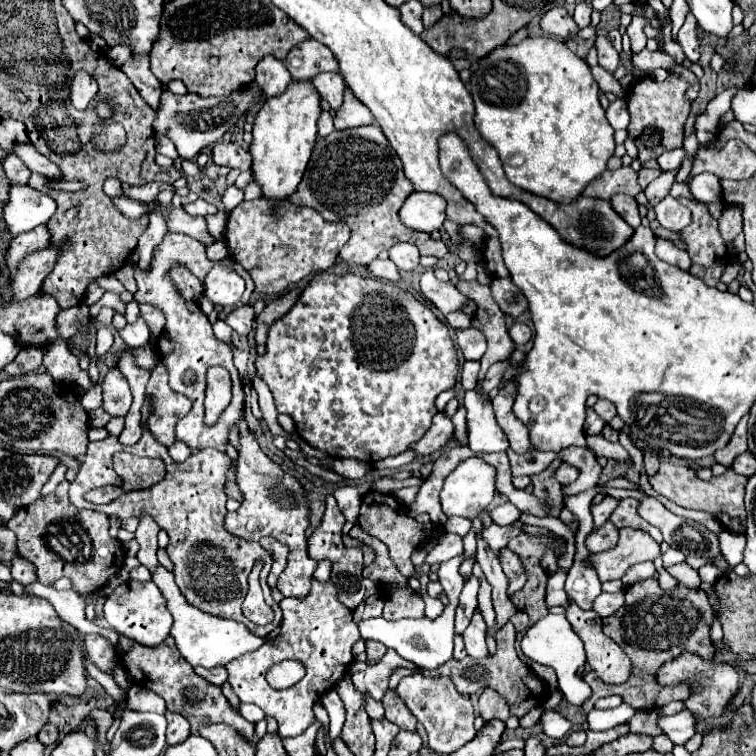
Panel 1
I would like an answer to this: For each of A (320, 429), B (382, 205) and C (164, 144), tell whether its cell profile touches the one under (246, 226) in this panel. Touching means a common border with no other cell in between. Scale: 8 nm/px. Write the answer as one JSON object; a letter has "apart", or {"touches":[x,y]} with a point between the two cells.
{"A":{"touches":[322,271]},"B":{"touches":[325,219]},"C":"apart"}

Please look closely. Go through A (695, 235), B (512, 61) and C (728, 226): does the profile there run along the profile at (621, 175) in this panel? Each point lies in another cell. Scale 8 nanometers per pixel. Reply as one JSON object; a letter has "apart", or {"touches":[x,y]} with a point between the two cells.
{"A":"apart","B":{"touches":[592,180]},"C":"apart"}

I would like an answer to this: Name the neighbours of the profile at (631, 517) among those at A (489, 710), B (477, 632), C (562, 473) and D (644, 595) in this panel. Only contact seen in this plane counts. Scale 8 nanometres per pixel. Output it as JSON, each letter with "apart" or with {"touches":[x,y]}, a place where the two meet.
{"A":"apart","B":"apart","C":"apart","D":"apart"}

